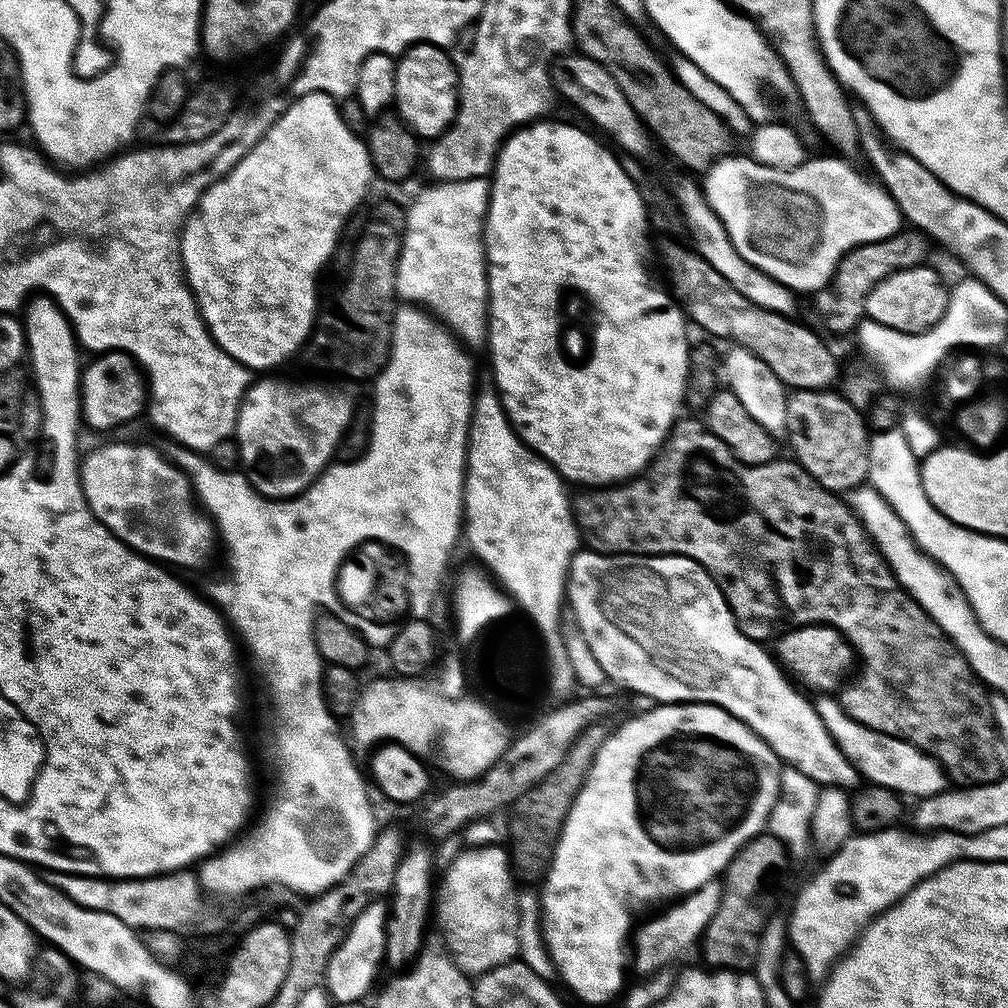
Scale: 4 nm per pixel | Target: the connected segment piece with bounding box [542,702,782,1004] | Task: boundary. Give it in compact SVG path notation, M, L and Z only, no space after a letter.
M685 702L682 704L660 704L659 706L652 706L649 712L644 712L641 716L636 716L633 720L626 721L617 732L615 729L615 731L606 738L606 742L600 747L598 754L594 758L592 769L588 771L588 776L584 779L584 784L580 788L580 793L576 796L574 806L570 810L570 814L564 823L564 829L560 832L560 841L557 842L556 850L552 853L552 862L546 873L546 879L543 881L545 884L544 892L542 891L542 931L544 934L544 945L548 947L548 954L552 958L552 963L556 965L559 979L564 979L565 986L568 987L582 1003L604 1004L611 996L618 995L617 997L619 997L621 995L622 989L625 987L623 976L624 967L630 964L630 933L634 928L634 925L632 926L632 916L628 912L638 911L640 904L660 904L663 900L672 900L675 896L684 896L687 892L698 891L707 880L712 880L715 876L717 879L717 877L723 873L729 862L736 856L736 851L739 850L746 841L754 839L755 836L759 836L765 831L766 825L769 823L769 816L774 807L778 804L778 797L782 792L780 786L781 771L781 761L778 759L776 753L773 752L771 746L760 736L756 735L755 732L752 732L743 721L737 718L737 716L732 715L731 712L727 712L727 710L721 708L719 704L693 704L691 702Z

